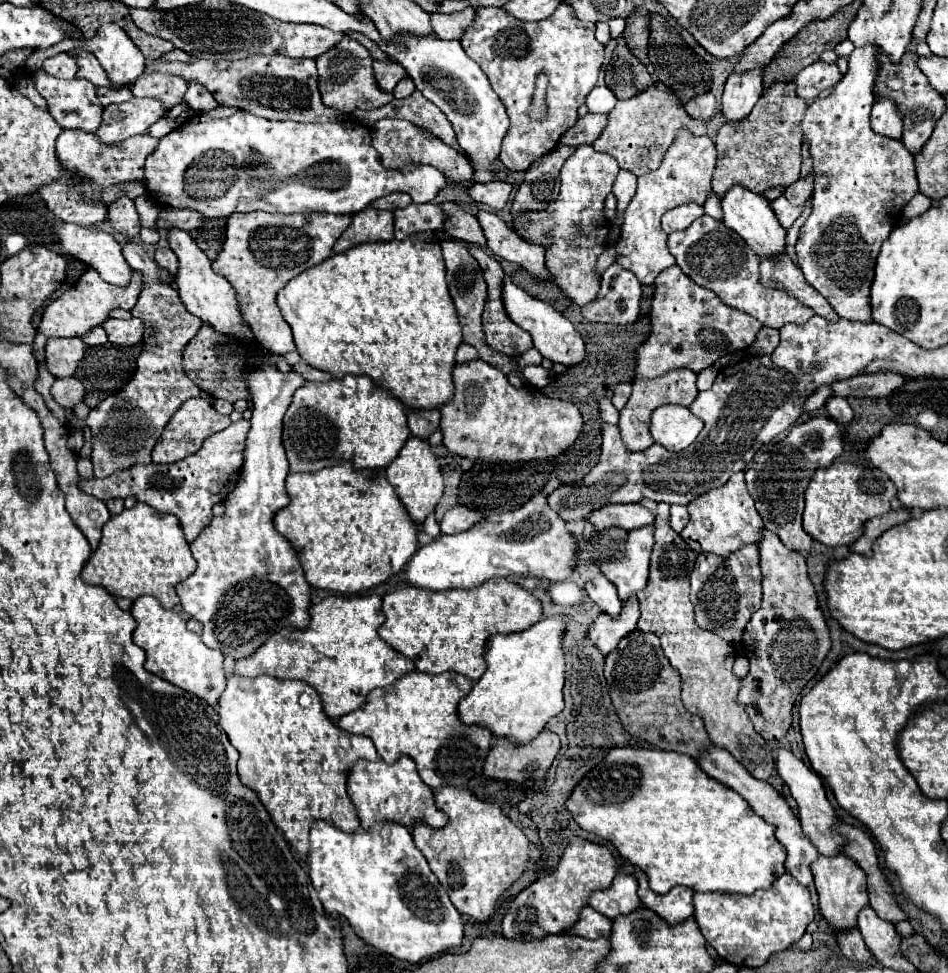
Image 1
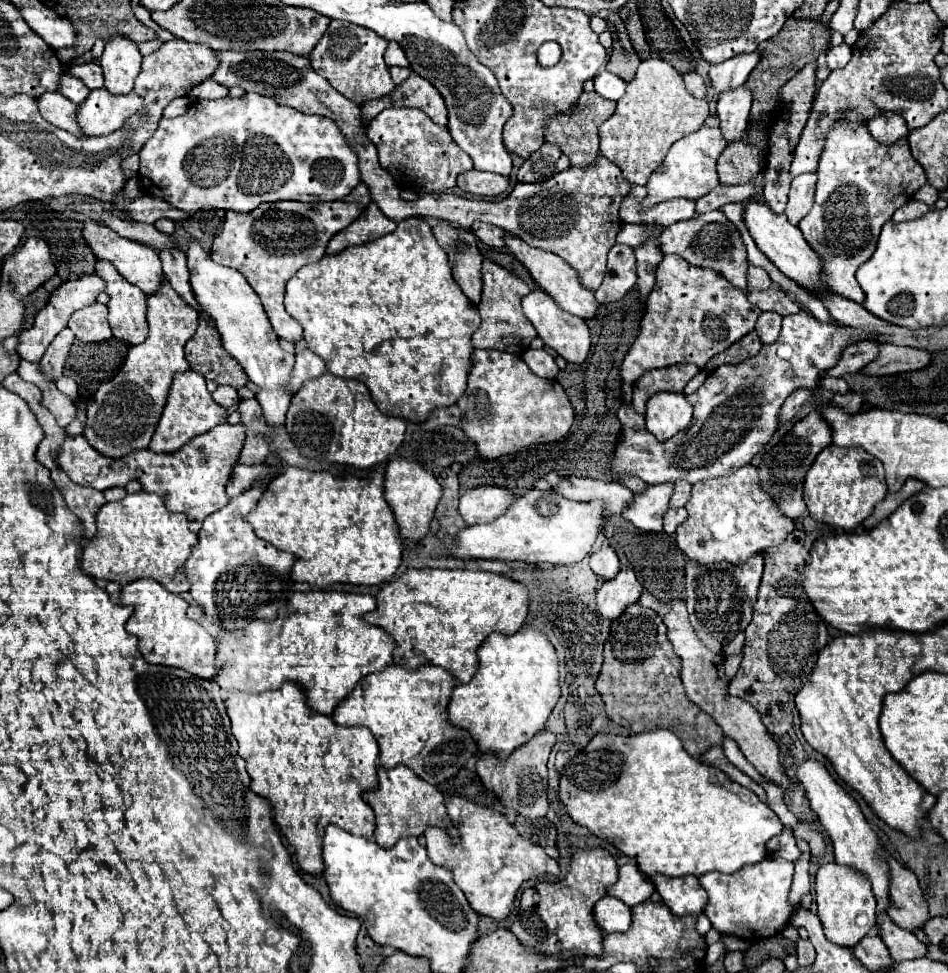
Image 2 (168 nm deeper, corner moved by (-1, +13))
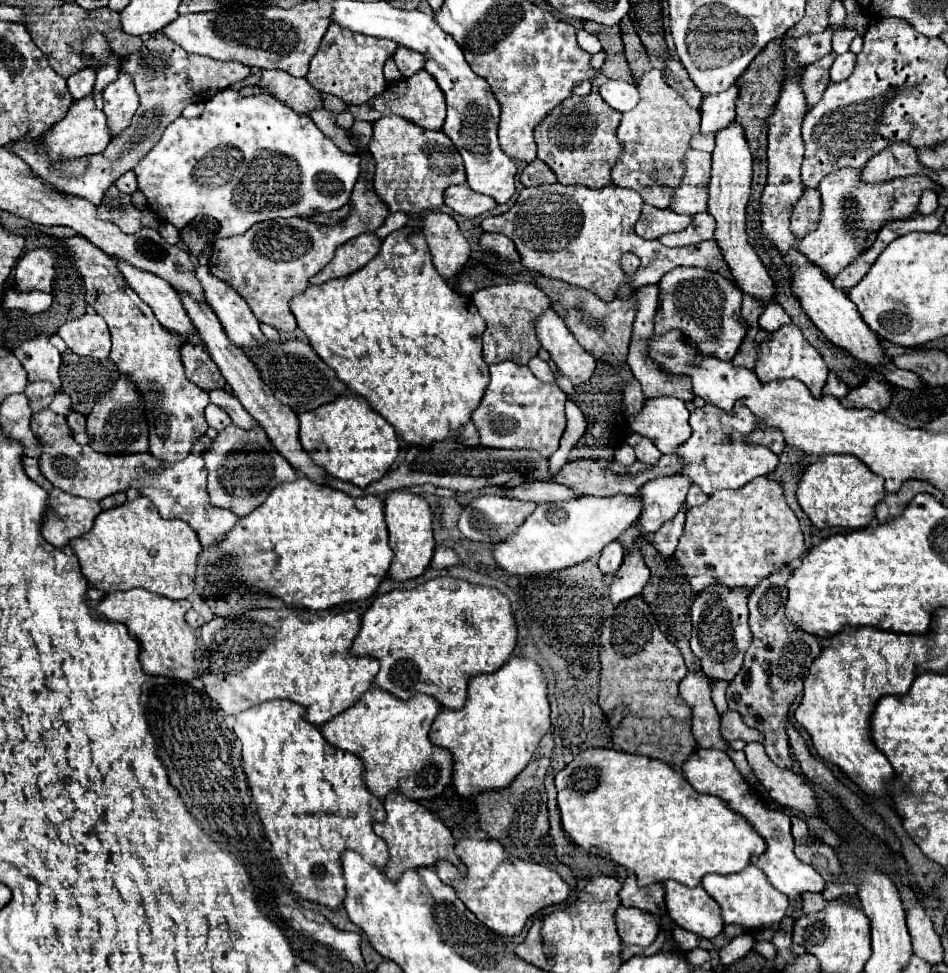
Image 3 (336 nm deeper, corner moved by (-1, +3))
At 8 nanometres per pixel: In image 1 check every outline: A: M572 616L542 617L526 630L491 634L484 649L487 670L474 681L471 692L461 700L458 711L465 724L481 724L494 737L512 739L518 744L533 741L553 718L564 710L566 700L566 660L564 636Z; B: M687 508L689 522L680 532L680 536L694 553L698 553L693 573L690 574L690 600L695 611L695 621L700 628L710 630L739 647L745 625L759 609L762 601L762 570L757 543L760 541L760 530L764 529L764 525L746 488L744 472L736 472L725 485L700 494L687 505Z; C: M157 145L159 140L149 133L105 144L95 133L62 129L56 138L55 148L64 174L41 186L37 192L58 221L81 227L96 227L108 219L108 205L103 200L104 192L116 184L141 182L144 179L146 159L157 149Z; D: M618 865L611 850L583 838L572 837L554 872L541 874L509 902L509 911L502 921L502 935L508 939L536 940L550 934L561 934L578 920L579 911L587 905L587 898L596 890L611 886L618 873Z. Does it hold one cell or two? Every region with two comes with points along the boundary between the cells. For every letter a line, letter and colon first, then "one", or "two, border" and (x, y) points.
A: one
B: two, border (756, 543), (752, 542), (742, 545), (723, 556), (713, 552), (701, 552), (698, 554)
C: one
D: one

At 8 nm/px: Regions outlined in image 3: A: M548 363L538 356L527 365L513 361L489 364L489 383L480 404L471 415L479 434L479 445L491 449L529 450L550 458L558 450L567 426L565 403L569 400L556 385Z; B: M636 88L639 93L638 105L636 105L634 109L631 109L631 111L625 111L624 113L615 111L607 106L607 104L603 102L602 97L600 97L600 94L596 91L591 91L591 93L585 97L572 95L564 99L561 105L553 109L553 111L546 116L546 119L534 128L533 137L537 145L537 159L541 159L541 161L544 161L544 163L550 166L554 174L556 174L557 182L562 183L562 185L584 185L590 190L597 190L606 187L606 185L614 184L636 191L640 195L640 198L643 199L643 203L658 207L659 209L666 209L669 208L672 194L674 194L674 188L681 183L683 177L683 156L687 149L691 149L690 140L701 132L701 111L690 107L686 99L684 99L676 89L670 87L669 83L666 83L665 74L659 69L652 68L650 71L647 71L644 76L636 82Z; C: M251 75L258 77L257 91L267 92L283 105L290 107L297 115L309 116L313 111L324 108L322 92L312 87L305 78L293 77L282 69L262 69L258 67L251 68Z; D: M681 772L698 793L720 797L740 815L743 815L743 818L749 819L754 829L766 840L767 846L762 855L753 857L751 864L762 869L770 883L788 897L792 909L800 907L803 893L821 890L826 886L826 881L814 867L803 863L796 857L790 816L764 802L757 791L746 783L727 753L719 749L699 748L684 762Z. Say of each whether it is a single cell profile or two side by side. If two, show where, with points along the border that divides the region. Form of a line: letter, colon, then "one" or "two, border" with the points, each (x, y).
A: two, border (526, 366), (538, 379), (544, 382), (554, 382)
B: two, border (622, 113), (615, 130), (615, 137), (619, 143), (620, 151), (610, 171), (613, 183)
C: one
D: one

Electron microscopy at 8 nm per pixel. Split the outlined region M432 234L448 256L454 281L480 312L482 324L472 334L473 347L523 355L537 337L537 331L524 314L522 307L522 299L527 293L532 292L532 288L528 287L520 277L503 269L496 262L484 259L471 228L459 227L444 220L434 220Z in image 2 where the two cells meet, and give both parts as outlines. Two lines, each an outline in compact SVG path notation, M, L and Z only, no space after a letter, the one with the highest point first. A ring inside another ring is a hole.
M444 220L432 221L432 234L448 256L452 277L473 305L480 304L483 256L471 228L459 227Z
M487 258L483 260L481 276L483 285L480 304L477 308L482 318L482 324L472 334L473 347L523 355L537 337L537 331L524 314L522 307L522 299L527 293L532 292L532 288L528 287L520 277Z

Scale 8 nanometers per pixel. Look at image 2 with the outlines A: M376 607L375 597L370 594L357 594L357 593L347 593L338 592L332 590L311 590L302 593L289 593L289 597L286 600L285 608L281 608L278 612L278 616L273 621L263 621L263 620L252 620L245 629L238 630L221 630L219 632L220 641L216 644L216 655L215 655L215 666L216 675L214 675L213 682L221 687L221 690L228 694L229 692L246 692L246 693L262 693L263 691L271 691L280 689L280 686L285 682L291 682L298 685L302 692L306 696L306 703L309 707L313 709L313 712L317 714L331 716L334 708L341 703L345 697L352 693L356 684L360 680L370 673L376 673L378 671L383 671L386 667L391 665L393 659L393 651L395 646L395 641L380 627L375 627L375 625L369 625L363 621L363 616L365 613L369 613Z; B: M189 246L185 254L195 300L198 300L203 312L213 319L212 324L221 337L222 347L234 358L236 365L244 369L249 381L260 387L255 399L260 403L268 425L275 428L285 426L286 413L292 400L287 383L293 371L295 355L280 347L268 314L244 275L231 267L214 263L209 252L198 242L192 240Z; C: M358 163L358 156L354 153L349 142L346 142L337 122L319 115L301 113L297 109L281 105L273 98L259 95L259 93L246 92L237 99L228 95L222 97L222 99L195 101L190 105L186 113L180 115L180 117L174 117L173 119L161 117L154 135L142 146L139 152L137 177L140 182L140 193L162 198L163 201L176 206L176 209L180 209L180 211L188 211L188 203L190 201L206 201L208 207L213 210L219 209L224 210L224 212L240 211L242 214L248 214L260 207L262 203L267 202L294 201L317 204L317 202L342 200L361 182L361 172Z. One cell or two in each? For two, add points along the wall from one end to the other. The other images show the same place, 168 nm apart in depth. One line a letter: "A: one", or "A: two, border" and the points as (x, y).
A: one
B: one
C: one

